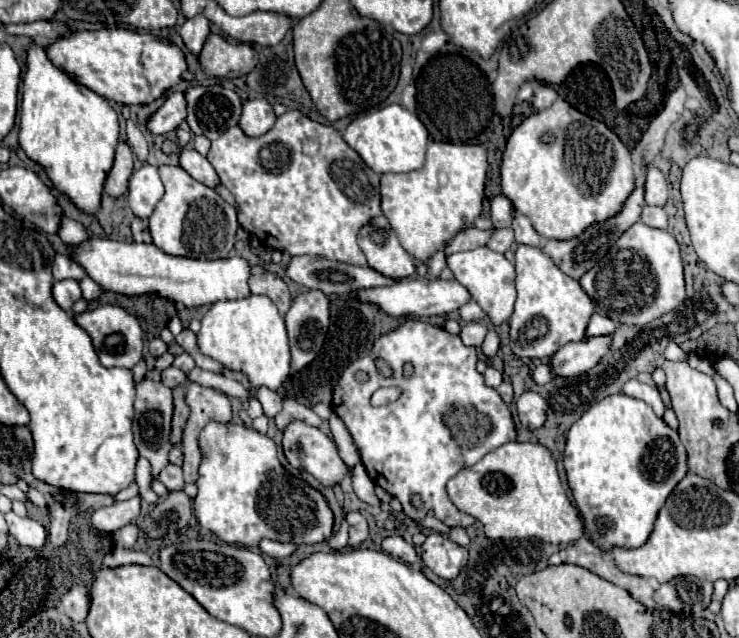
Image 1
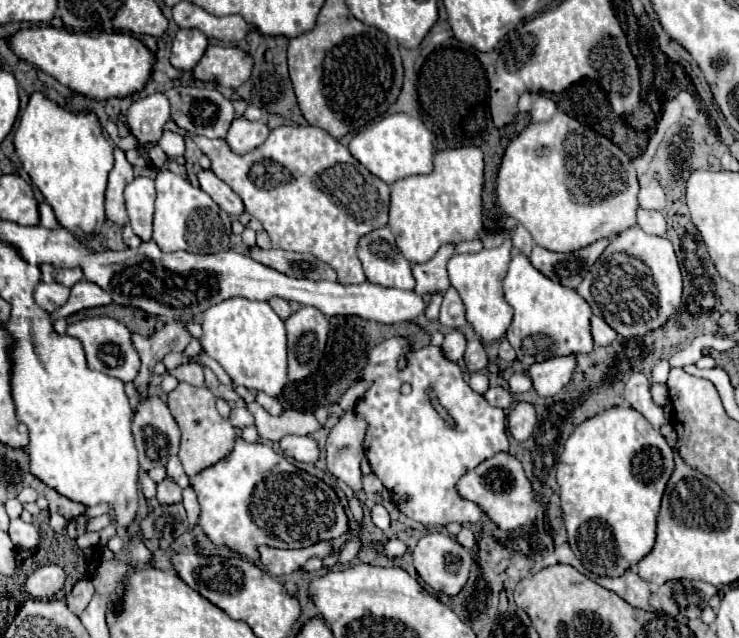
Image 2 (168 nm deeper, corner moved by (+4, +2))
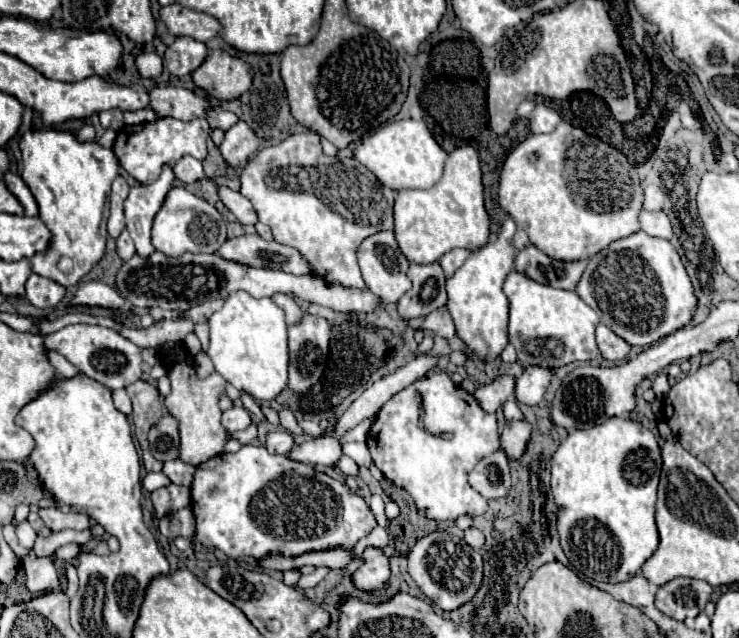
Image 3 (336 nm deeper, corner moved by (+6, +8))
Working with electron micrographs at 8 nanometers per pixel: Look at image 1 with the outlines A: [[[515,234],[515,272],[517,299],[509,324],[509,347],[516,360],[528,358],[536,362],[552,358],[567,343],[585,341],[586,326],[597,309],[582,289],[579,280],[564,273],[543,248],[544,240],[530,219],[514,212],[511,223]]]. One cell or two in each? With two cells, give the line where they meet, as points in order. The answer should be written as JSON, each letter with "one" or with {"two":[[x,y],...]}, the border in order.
{"A":{"two":[[515,245],[523,243],[542,246]]}}

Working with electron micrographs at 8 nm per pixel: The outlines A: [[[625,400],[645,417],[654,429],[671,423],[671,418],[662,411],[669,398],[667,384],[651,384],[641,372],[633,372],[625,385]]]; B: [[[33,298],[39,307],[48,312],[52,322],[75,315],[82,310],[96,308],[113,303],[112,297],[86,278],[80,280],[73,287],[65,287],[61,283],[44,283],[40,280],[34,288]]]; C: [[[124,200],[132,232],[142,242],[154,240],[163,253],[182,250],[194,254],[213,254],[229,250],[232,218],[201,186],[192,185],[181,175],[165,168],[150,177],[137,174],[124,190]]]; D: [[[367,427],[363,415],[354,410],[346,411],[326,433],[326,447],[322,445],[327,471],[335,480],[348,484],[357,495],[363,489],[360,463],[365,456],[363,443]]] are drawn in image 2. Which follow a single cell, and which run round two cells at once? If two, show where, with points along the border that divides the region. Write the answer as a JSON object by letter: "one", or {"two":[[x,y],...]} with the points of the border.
{"A":{"two":[[651,384],[649,389],[651,399],[661,408]]},"B":{"two":[[71,288],[65,303],[48,313]]},"C":{"two":[[154,175],[156,195],[152,215],[151,237],[153,239]]},"D":"one"}

